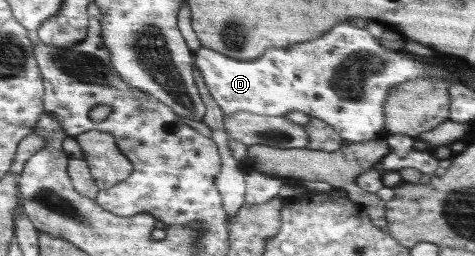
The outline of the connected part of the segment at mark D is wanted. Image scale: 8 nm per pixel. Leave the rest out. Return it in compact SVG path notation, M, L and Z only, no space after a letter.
M339 23L337 27L333 27L319 39L297 43L287 49L265 51L265 55L257 59L232 59L203 46L194 52L193 56L195 67L201 71L205 87L225 116L236 114L238 111L250 111L259 115L284 117L287 111L303 111L309 117L313 116L328 123L345 142L353 144L386 136L383 133L385 129L384 105L392 87L418 77L438 77L447 80L448 83L451 78L459 80L447 69L423 63L417 57L413 57L413 49L401 51L383 46L379 39L369 35L369 31L365 31L363 27L357 27L351 23Z

